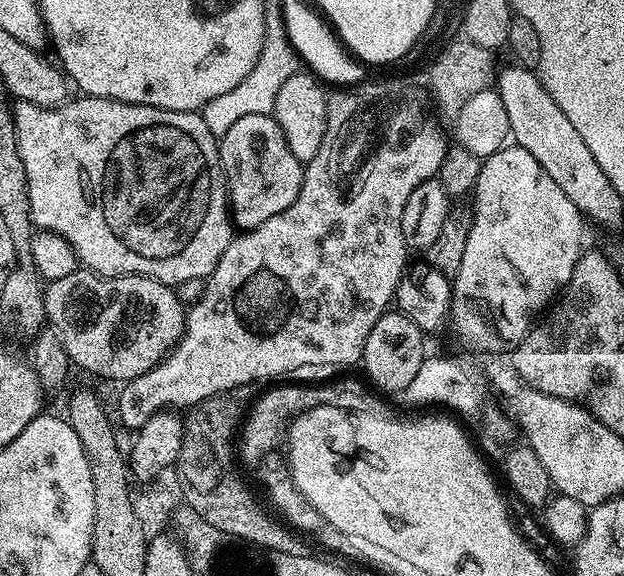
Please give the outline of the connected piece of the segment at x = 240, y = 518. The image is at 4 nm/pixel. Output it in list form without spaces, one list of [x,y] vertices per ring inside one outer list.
[[[253,385],[237,386],[216,396],[208,396],[189,407],[184,418],[189,425],[186,428],[181,463],[182,474],[185,475],[181,485],[187,489],[185,501],[202,515],[203,523],[211,531],[231,534],[276,552],[288,552],[288,556],[304,556],[308,553],[308,547],[302,543],[305,541],[293,529],[283,525],[273,513],[265,514],[261,504],[254,499],[253,492],[234,471],[236,439],[255,397]]]

